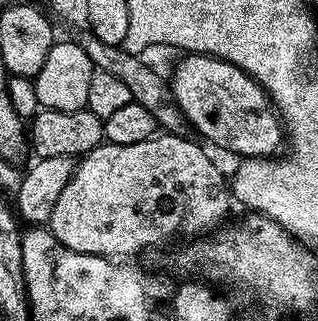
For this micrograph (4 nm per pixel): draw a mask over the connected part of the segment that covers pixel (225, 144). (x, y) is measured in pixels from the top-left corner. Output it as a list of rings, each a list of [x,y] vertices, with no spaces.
[[[196,54],[180,58],[173,80],[171,76],[171,91],[188,125],[198,132],[196,135],[202,141],[210,140],[217,148],[234,152],[237,158],[276,157],[277,147],[282,147],[287,132],[265,87],[226,60]]]

